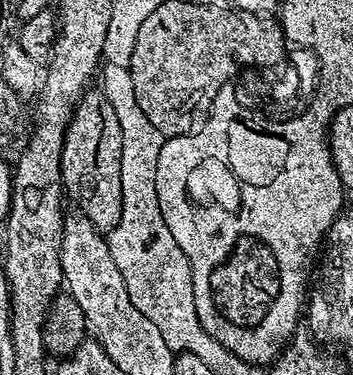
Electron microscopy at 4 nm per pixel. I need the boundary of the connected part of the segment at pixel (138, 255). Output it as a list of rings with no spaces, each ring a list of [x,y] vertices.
[[[105,64],[100,71],[104,93],[122,127],[122,201],[124,215],[136,227],[117,225],[107,232],[108,248],[126,281],[126,293],[140,311],[146,313],[162,333],[173,353],[189,350],[195,339],[202,339],[204,327],[196,316],[192,292],[192,259],[180,248],[177,232],[160,211],[156,192],[158,153],[162,153],[165,136],[154,128],[143,113],[134,94],[132,72],[124,66]]]

